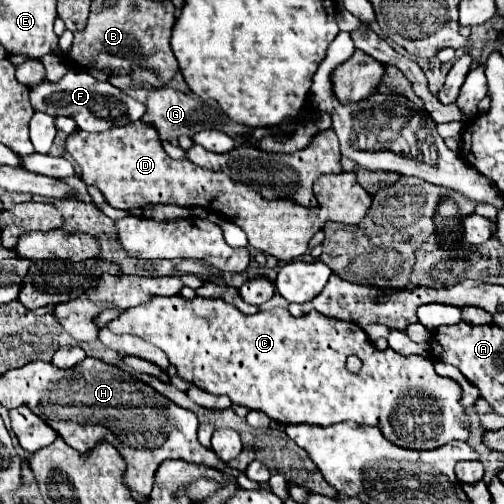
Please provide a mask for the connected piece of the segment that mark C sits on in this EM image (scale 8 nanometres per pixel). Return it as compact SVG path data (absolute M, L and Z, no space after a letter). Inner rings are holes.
M180 294L150 296L148 302L120 314L108 322L106 328L114 334L132 334L158 346L166 352L176 374L186 382L210 394L224 394L232 404L262 410L280 424L332 426L352 420L364 426L378 426L390 442L412 450L434 450L450 440L468 438L468 420L458 402L460 386L452 378L438 376L432 360L416 354L402 356L392 348L378 350L358 324L352 326L352 322L328 318L316 310L300 318L294 318L286 308L272 308L248 316L222 298L194 296L194 300L186 300ZM350 354L362 360L362 370L358 374L346 370L346 356Z

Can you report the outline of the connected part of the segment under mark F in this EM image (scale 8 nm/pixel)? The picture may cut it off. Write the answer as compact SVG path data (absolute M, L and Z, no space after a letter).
M70 70L60 82L40 82L30 90L30 102L34 110L50 114L50 116L70 116L76 120L78 128L86 132L102 132L110 126L124 126L126 122L140 120L144 114L144 104L136 102L122 90L114 88L110 82L94 80L86 72Z

